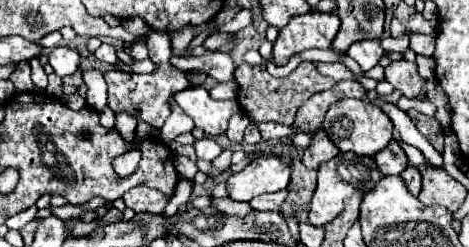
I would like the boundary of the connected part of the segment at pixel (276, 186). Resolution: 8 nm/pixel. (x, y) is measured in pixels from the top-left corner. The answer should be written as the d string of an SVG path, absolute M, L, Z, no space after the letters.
M273 156L253 160L241 172L231 174L225 184L231 200L249 202L255 196L287 188L289 180L291 180L291 168Z

